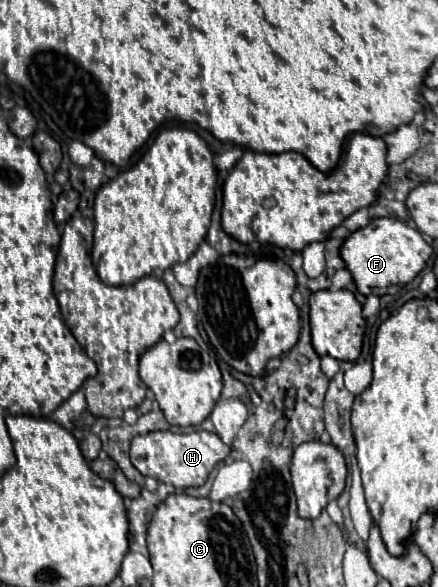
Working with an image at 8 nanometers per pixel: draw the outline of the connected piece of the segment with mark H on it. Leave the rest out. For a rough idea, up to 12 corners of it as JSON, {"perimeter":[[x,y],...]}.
{"perimeter":[[151,431],[131,463],[177,489],[201,487],[231,447],[215,433]]}

